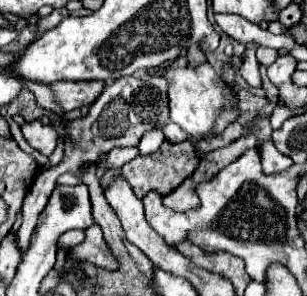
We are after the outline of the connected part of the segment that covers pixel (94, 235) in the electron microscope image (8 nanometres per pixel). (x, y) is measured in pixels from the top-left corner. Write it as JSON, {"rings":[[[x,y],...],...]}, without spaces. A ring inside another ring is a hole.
{"rings":[[[93,224],[85,230],[85,240],[71,248],[67,252],[67,258],[79,260],[79,262],[91,262],[95,266],[101,266],[105,270],[117,270],[119,262],[113,258],[103,234],[101,234],[101,226]]]}

